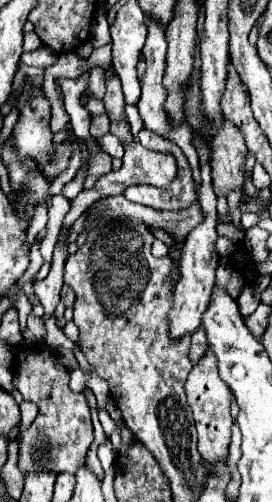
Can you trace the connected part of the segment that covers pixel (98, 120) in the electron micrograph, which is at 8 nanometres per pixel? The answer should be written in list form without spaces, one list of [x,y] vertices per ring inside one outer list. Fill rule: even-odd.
[[[99,115],[99,117],[93,117],[89,133],[91,133],[93,137],[101,137],[101,135],[105,135],[107,131],[109,131],[109,117],[105,117],[105,115]]]

